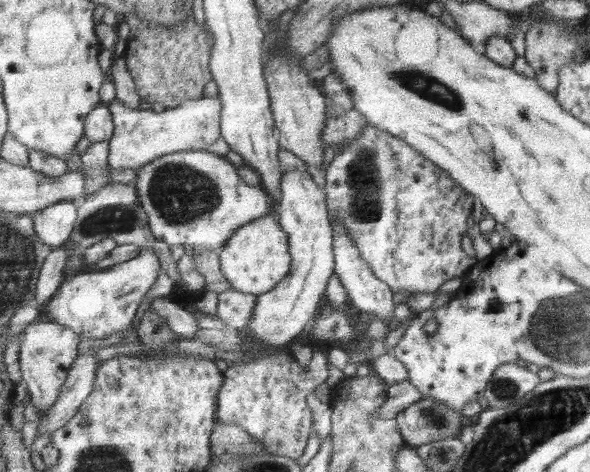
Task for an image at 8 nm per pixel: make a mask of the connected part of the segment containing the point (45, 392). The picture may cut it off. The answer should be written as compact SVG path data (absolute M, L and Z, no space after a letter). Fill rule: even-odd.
M39 315L26 326L20 336L20 364L23 384L29 390L31 403L40 412L40 420L52 409L63 392L69 371L73 368L78 356L78 346L84 340L73 328L47 320Z

